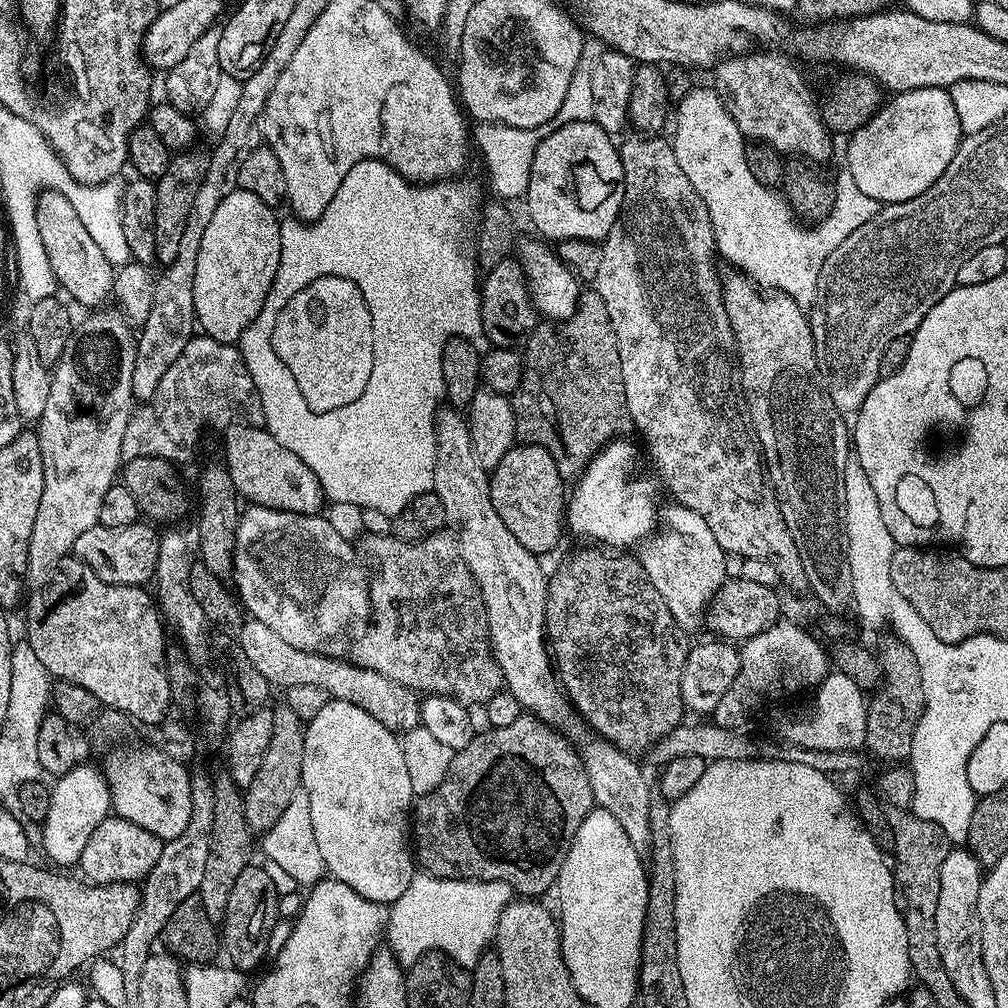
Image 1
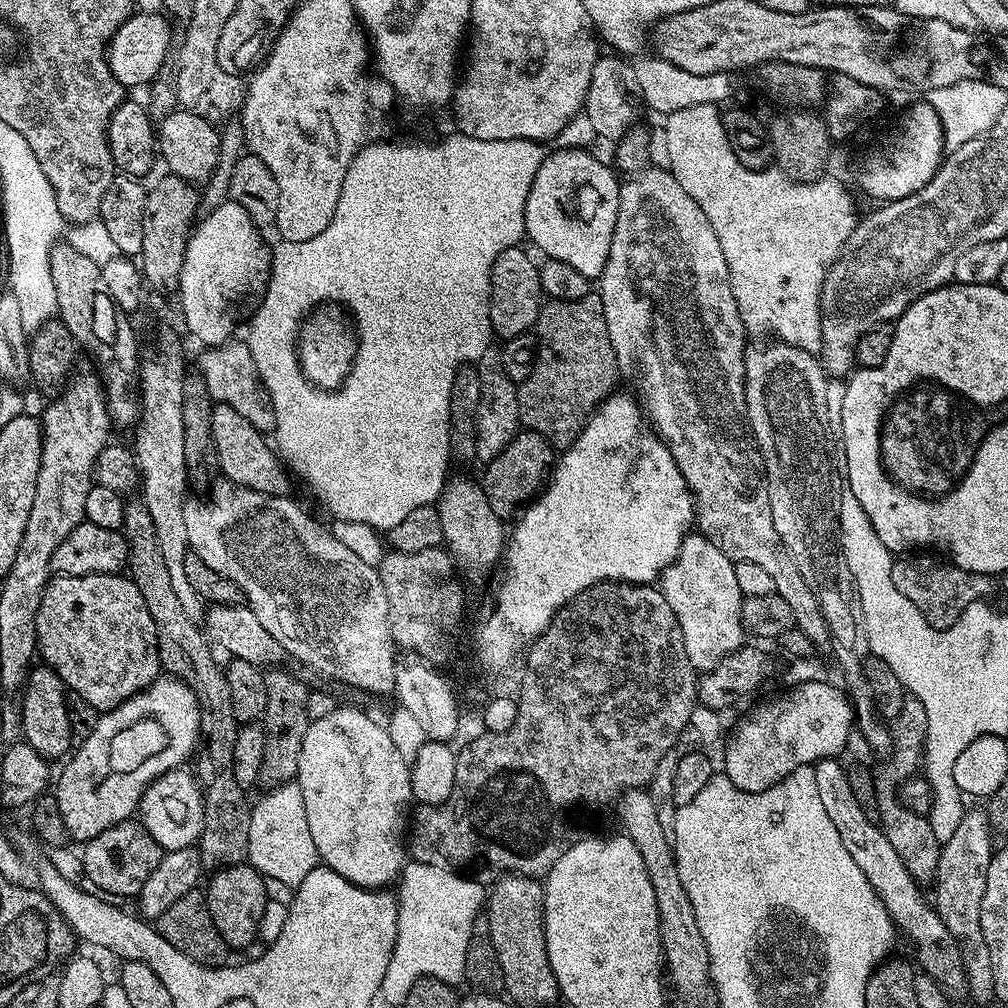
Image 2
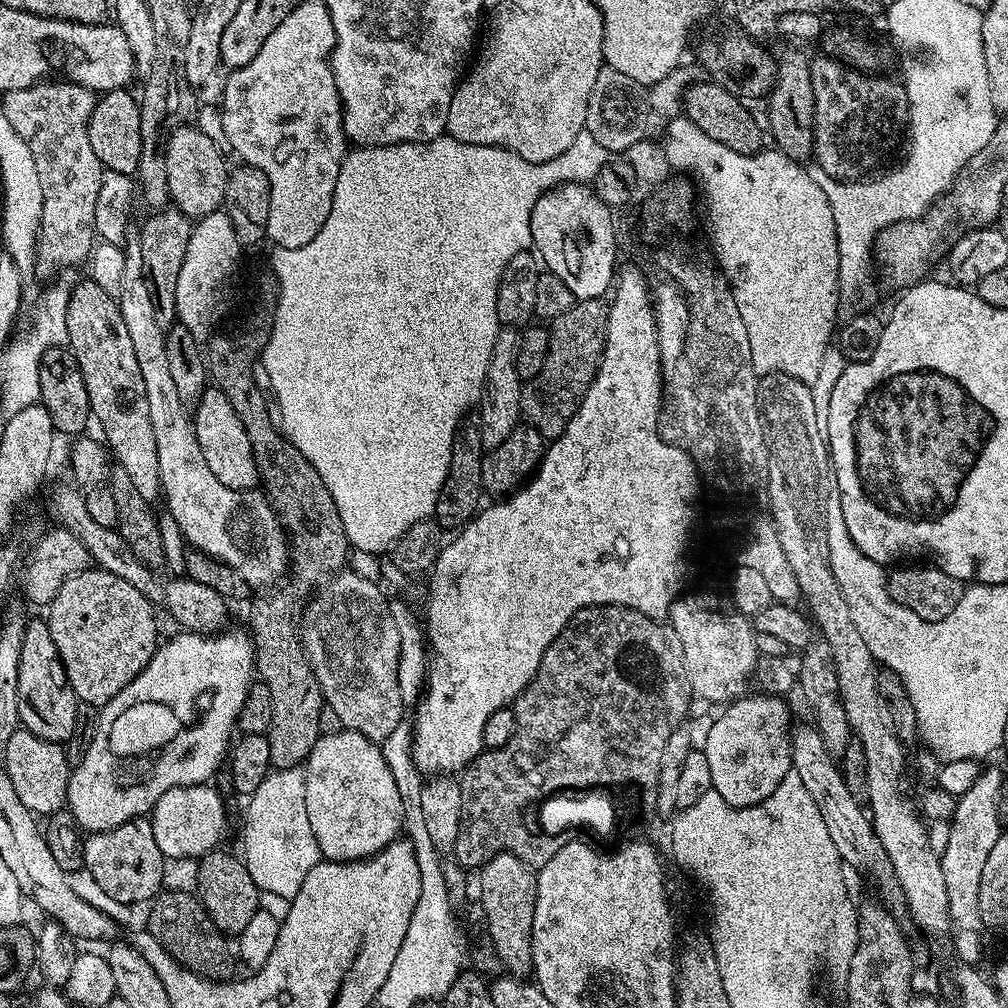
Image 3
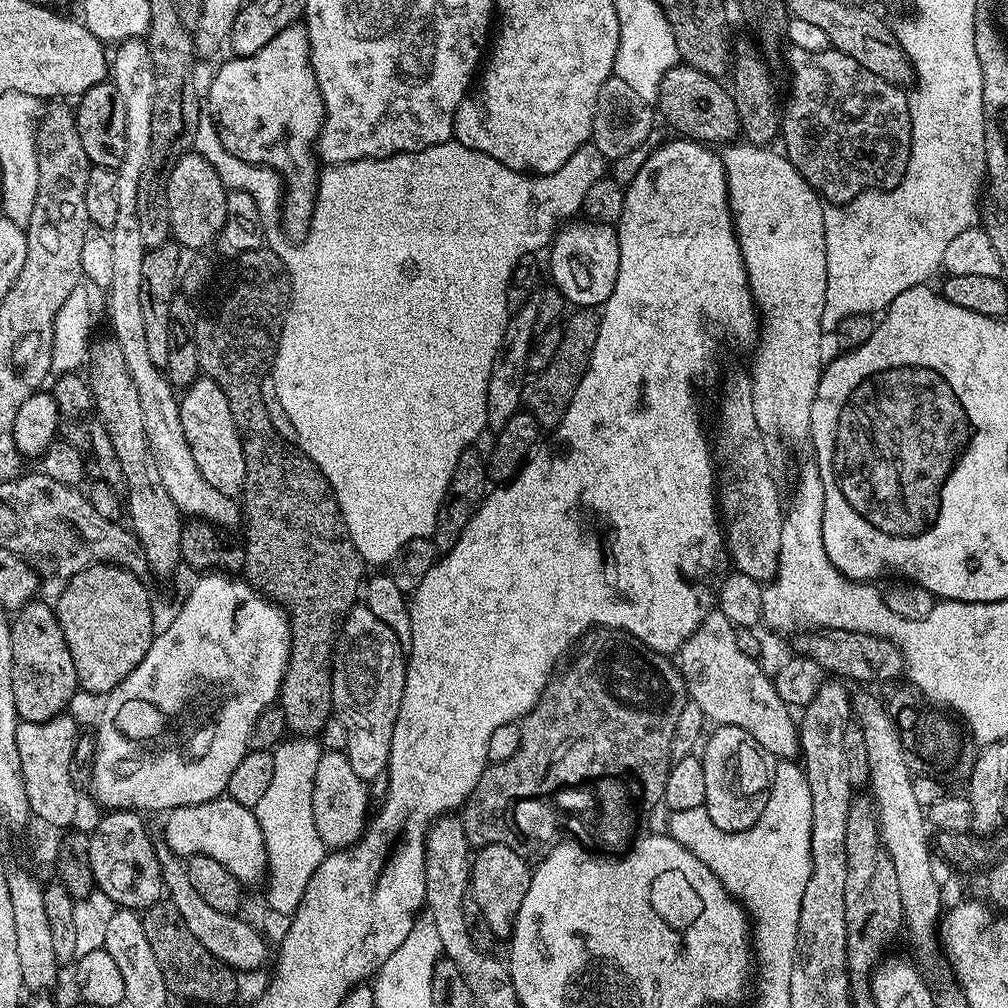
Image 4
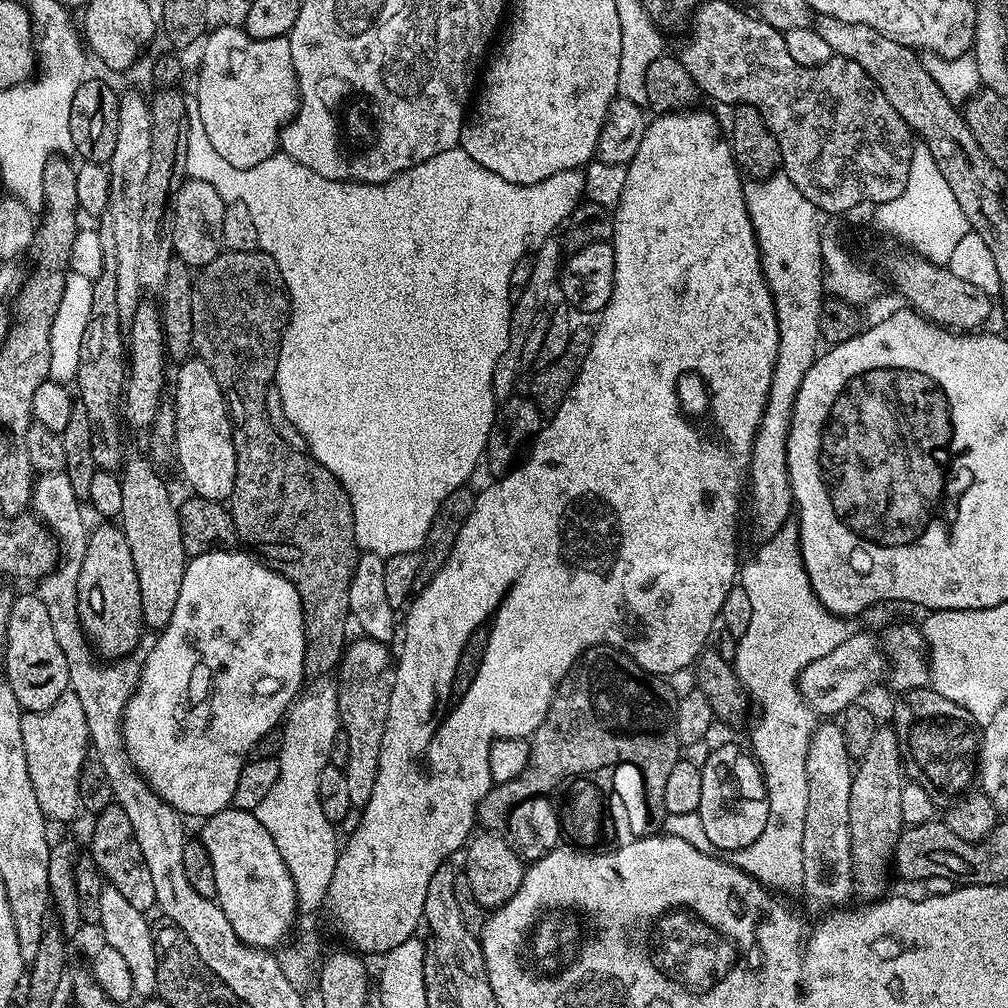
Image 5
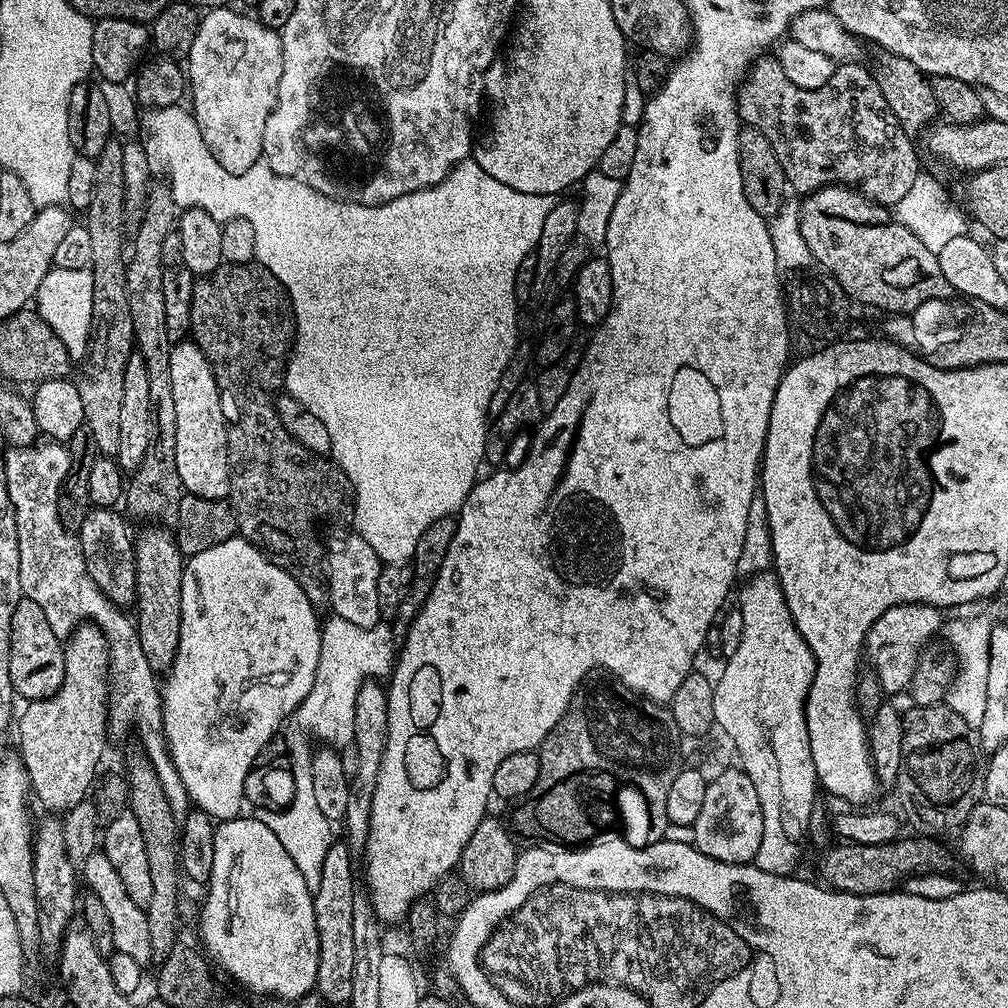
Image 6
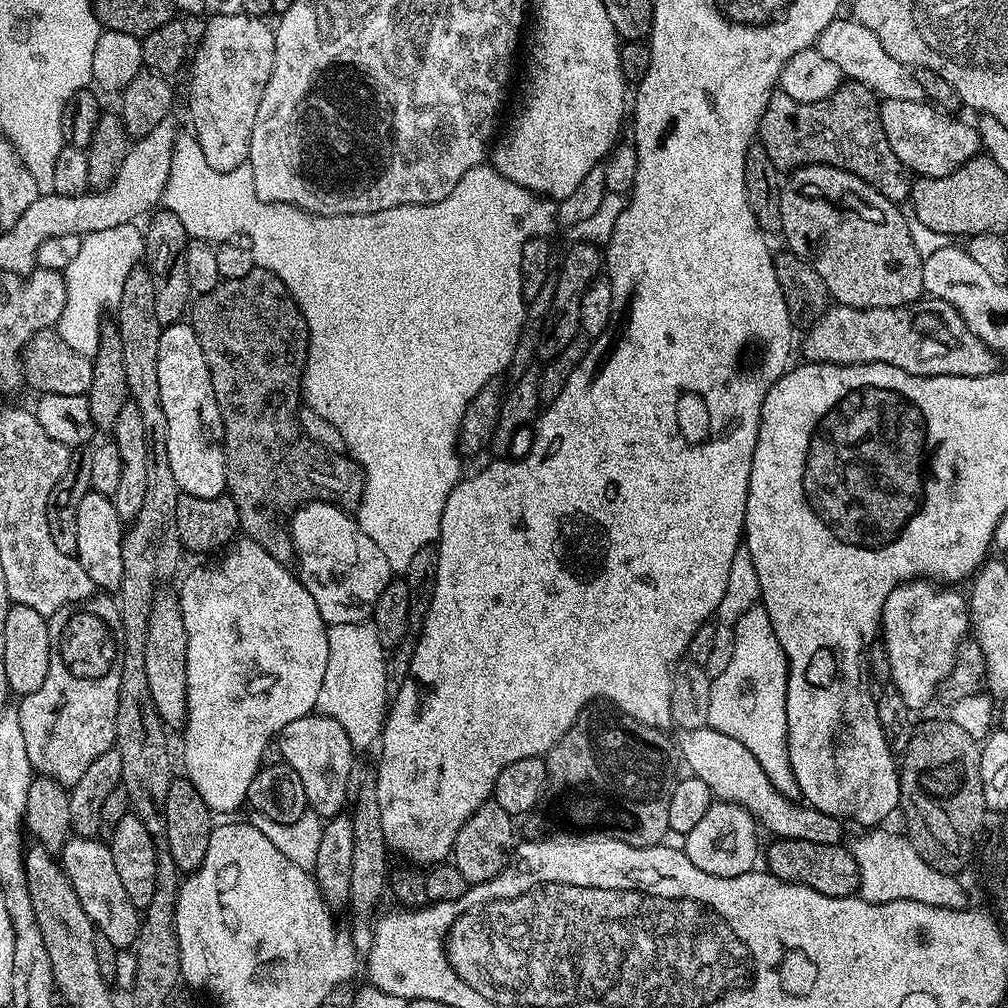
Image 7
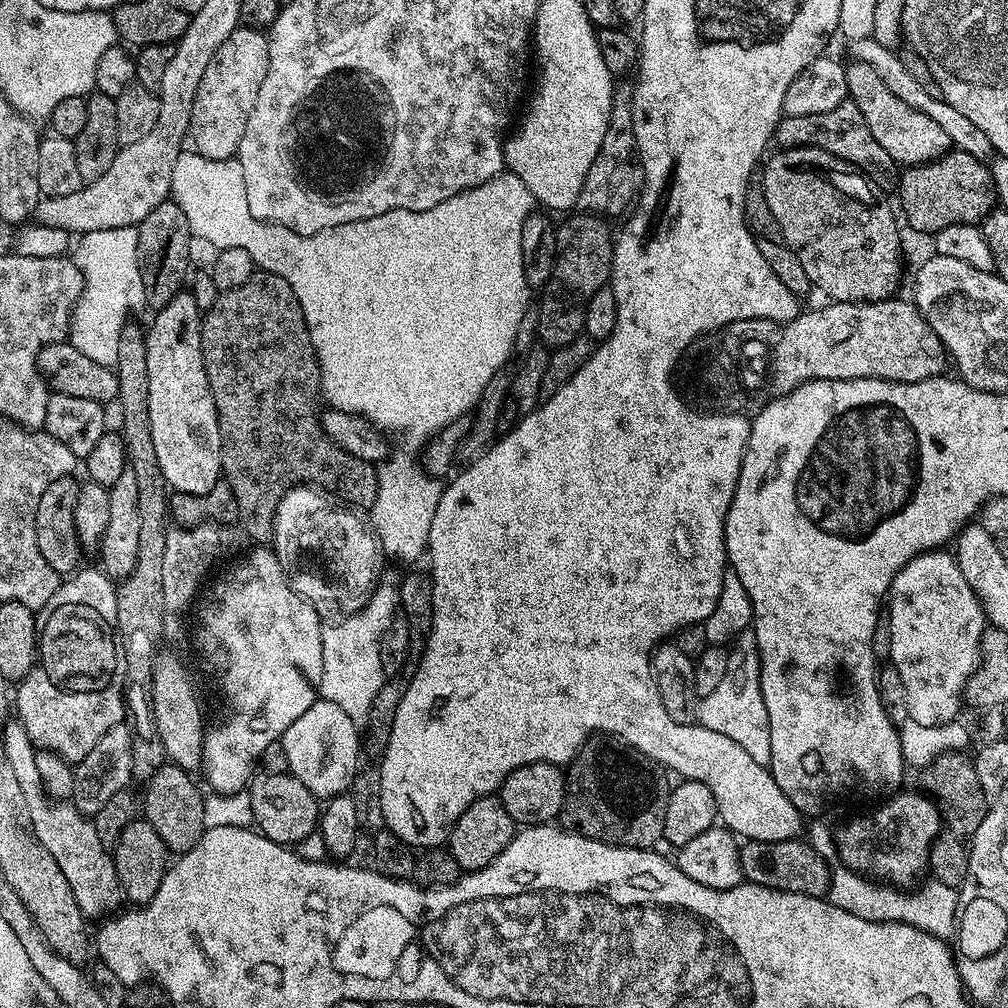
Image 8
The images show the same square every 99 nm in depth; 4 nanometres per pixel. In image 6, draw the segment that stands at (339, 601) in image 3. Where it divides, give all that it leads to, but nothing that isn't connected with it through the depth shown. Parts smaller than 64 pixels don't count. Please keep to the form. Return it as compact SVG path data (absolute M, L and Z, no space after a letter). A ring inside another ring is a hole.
M365 682L358 690L358 702L354 706L354 738L358 752L359 769L355 780L349 783L350 798L346 801L347 814L342 826L346 828L344 843L354 856L361 855L369 837L370 804L374 800L374 785L378 778L378 770L382 766L382 754L386 750L386 734L388 733L388 693L380 682Z

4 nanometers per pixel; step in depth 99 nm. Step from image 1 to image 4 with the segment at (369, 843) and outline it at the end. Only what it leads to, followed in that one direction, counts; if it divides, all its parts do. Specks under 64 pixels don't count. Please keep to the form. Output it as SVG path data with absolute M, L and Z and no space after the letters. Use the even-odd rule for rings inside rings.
M325 751L318 762L318 768L314 770L312 781L312 809L314 826L318 826L318 838L322 838L325 849L328 850L350 847L360 839L370 819L369 785L362 778L358 778L358 774L354 774L354 766L350 766L343 751Z

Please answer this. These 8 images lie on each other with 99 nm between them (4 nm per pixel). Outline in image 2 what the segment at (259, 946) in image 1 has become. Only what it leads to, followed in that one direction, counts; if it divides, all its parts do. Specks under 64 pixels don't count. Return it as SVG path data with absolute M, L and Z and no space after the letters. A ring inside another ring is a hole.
M247 862L213 871L211 876L212 881L206 887L206 899L210 918L214 918L214 926L218 926L218 934L222 934L229 949L250 947L260 932L264 911L270 908L264 885L265 877Z

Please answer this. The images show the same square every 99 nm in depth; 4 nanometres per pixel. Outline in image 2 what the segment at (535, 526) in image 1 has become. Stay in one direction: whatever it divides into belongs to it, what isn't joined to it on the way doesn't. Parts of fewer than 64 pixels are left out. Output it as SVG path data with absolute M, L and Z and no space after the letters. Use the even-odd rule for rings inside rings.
M521 430L492 460L487 461L482 487L490 502L490 510L501 518L515 517L545 487L546 473L553 467L554 449L542 434Z

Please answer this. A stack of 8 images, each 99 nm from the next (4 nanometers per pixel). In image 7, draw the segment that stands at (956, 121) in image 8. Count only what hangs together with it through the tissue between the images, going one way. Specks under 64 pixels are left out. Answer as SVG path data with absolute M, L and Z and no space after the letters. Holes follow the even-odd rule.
M854 19L832 20L830 26L826 26L822 30L814 47L820 51L822 58L830 58L830 62L834 62L834 66L840 68L841 77L857 80L877 97L898 102L925 99L915 71L909 65L898 62L898 58L890 58L890 54L886 54L886 46L882 46L878 34L874 34L874 30L866 30L866 26L862 26Z

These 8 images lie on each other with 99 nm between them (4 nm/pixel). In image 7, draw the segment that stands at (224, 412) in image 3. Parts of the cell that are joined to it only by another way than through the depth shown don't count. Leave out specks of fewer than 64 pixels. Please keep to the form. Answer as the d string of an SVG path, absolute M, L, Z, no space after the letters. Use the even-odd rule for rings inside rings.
M179 322L161 327L158 342L158 398L162 402L162 414L166 418L166 458L170 462L170 471L174 474L174 482L181 493L194 498L214 498L226 492L226 462L224 461L224 423L220 417L220 407L214 398L214 386L210 382L210 370L206 366L206 354L202 354L202 346L198 342L198 334L194 334L191 323Z

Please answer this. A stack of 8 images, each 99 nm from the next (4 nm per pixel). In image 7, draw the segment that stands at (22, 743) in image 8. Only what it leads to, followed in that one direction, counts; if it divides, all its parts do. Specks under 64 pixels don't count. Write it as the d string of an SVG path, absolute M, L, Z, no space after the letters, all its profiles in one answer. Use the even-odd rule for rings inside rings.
M73 835L64 845L62 867L82 902L82 910L86 910L88 917L93 922L98 922L102 929L103 939L109 940L118 950L131 949L140 934L142 916L130 902L118 878L118 869L114 866L111 847L102 841L100 838Z

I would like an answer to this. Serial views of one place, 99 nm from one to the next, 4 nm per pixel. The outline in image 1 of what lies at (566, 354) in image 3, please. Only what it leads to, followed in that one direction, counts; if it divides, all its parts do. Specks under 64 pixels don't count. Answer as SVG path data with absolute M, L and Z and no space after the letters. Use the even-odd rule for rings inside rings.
M594 290L585 291L577 301L576 311L566 320L544 320L537 323L528 339L524 352L522 382L511 396L515 430L521 443L542 446L558 466L565 480L577 479L587 468L592 457L610 440L615 440L626 428L628 407L626 386L622 375L621 352L617 335L610 322L609 311L602 296Z

